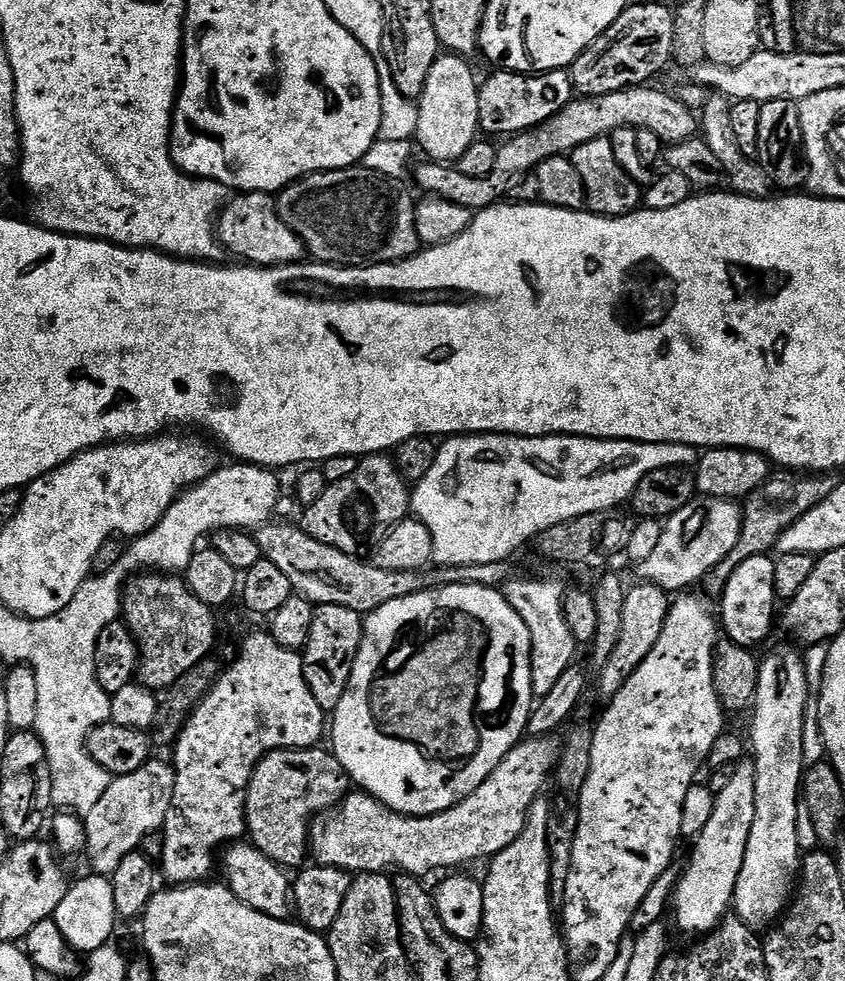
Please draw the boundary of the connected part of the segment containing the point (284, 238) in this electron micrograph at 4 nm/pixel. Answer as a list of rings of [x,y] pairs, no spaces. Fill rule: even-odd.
[[[240,194],[240,195],[237,195],[235,198],[236,198],[237,200],[232,200],[232,201],[229,202],[228,205],[226,205],[227,203],[225,203],[225,204],[223,205],[222,211],[219,213],[219,216],[218,216],[218,219],[220,218],[220,244],[221,244],[222,247],[225,248],[226,251],[229,252],[230,255],[232,255],[232,256],[237,256],[237,258],[240,259],[240,260],[237,260],[237,261],[240,261],[240,262],[247,262],[249,265],[252,265],[252,266],[259,266],[259,267],[261,267],[261,268],[263,268],[263,269],[265,269],[265,268],[274,268],[274,267],[277,267],[277,266],[288,266],[288,265],[291,265],[293,262],[299,261],[299,260],[296,260],[296,259],[299,258],[300,252],[302,253],[302,244],[301,244],[301,241],[300,241],[299,239],[297,239],[297,237],[296,237],[295,235],[293,235],[293,233],[291,233],[291,232],[285,230],[283,227],[277,226],[277,225],[274,223],[273,217],[270,215],[270,212],[269,212],[269,216],[270,216],[270,217],[268,217],[268,212],[267,212],[266,209],[264,209],[264,204],[263,204],[263,202],[260,201],[260,200],[263,200],[263,199],[261,199],[261,197],[260,197],[259,195],[256,195],[256,194]]]

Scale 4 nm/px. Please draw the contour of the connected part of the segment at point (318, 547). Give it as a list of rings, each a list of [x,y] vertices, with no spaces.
[[[275,522],[254,532],[254,544],[259,555],[289,579],[289,585],[297,597],[300,595],[302,599],[309,600],[312,606],[329,604],[367,614],[378,610],[378,606],[386,606],[386,602],[425,591],[426,584],[419,571],[387,572],[375,566],[363,568],[356,561],[358,559],[324,544],[308,542],[305,548],[300,548],[300,538],[301,533],[296,528],[294,530],[288,524]]]

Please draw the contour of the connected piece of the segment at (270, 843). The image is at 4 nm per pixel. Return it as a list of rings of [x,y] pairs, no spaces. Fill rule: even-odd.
[[[281,750],[257,760],[251,769],[248,789],[244,792],[247,839],[268,861],[279,866],[299,862],[302,842],[305,843],[313,819],[333,803],[332,795],[340,788],[335,774],[324,765],[323,758],[308,751]],[[256,800],[268,801],[264,808],[256,808]]]

